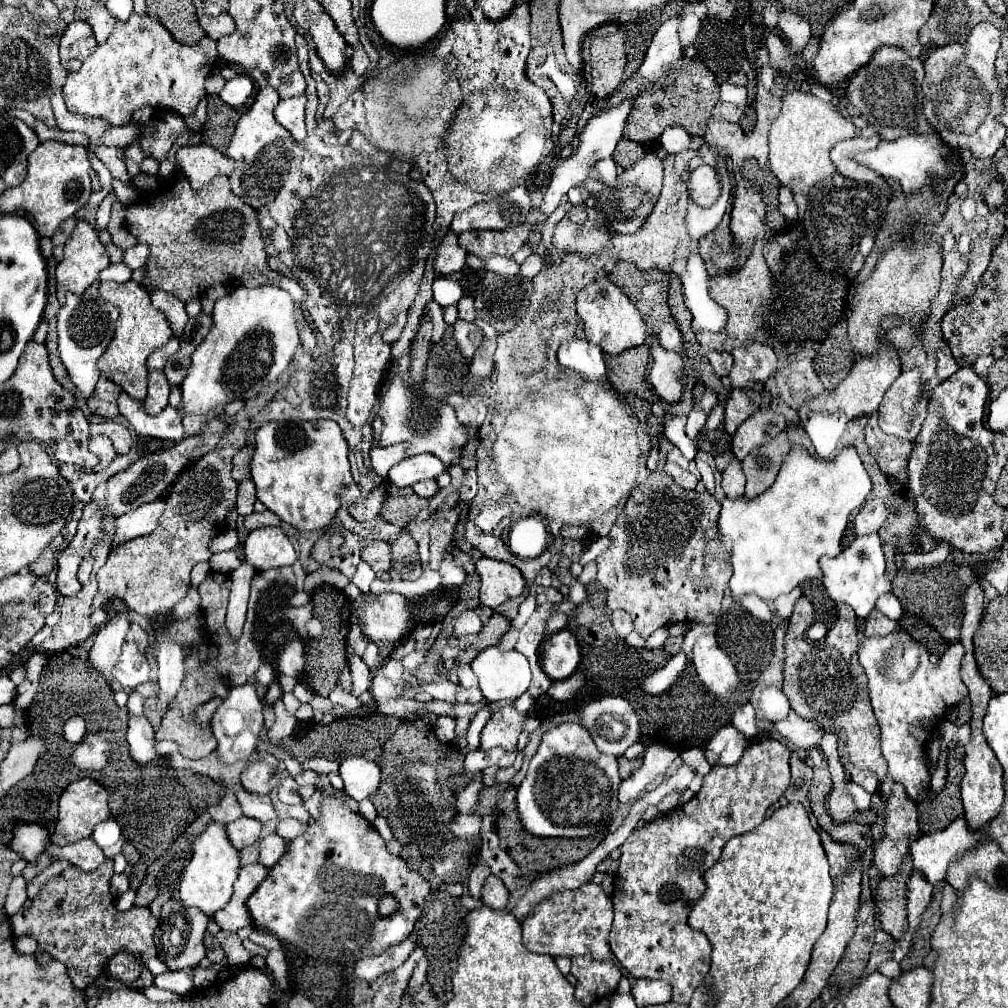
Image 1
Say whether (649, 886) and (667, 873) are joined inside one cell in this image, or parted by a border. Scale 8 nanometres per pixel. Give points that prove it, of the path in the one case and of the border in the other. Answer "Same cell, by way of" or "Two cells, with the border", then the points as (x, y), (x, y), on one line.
Same cell, by way of (657, 879)

